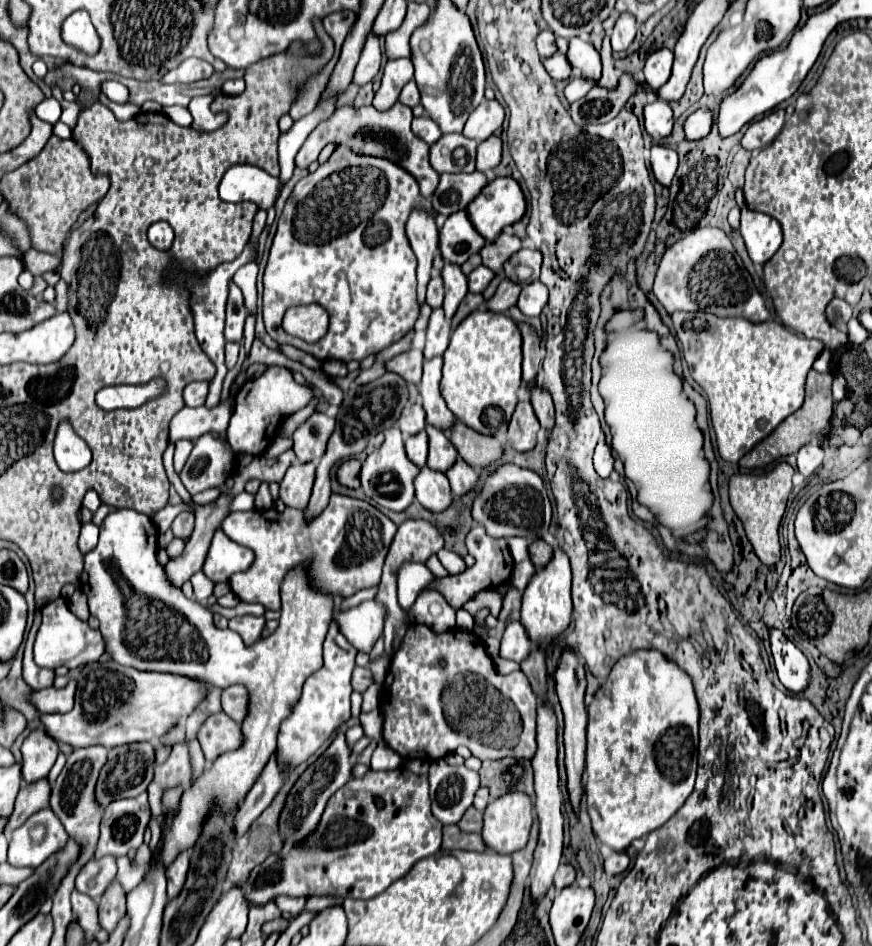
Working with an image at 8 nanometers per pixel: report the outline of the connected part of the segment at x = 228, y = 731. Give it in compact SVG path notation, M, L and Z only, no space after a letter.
M224 712L212 714L198 732L198 742L206 760L216 760L220 754L238 750L244 744L244 734L238 722L230 720Z

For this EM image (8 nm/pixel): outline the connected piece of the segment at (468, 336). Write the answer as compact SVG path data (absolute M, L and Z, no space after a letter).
M474 310L452 332L450 346L444 352L440 392L446 400L446 406L460 422L470 426L472 430L494 436L498 440L506 438L508 422L518 402L522 374L520 342L522 336L518 334L518 326L510 318Z

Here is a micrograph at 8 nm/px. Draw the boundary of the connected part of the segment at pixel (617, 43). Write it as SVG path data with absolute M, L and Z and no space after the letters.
M622 12L616 18L616 24L614 24L612 34L610 34L612 50L616 50L616 52L626 50L632 44L634 36L636 36L636 18L630 12Z

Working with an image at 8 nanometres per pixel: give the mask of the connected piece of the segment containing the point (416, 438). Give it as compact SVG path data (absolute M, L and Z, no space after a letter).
M418 432L410 438L406 438L404 450L406 450L406 456L410 458L410 462L414 462L418 468L422 468L426 464L426 434Z

